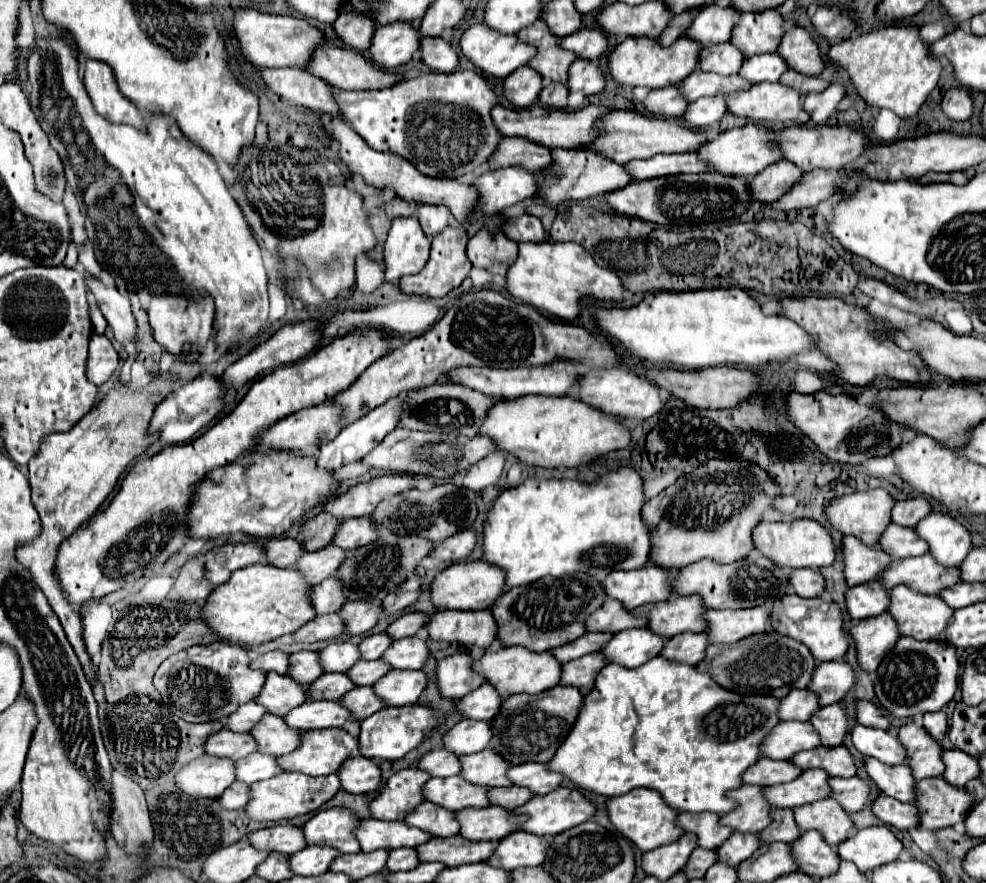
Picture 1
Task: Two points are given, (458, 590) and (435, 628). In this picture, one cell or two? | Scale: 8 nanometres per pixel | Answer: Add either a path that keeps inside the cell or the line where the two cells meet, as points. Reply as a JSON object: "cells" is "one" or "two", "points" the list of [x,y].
{"cells":"two","points":[[437,610],[449,609],[475,611],[490,609]]}

